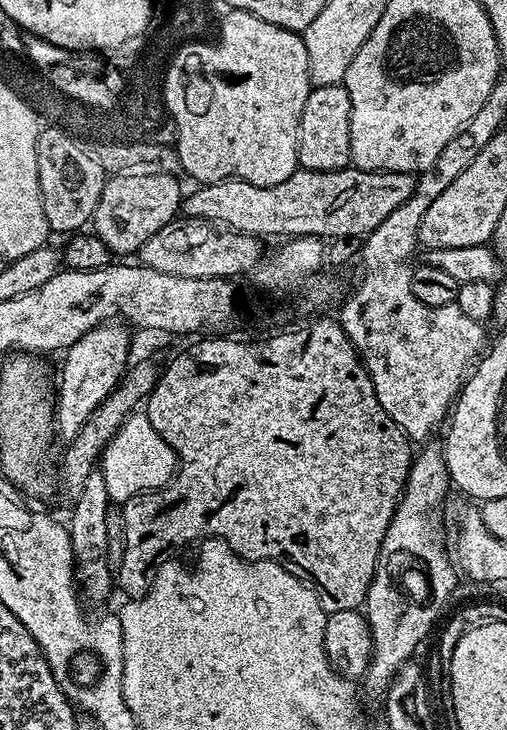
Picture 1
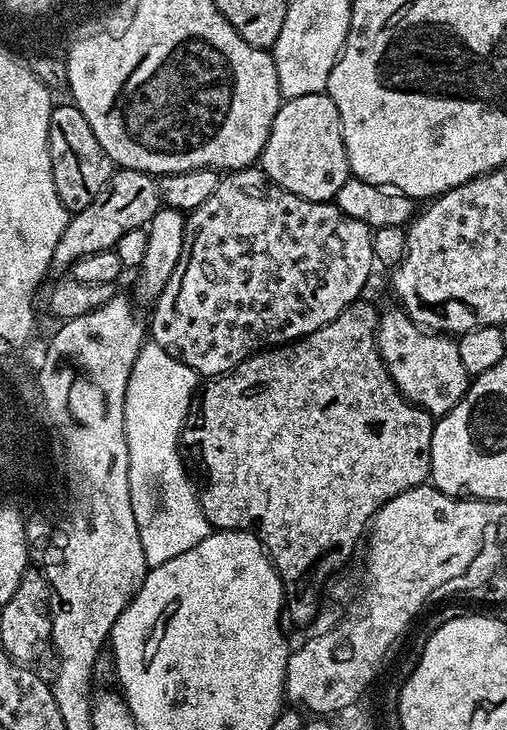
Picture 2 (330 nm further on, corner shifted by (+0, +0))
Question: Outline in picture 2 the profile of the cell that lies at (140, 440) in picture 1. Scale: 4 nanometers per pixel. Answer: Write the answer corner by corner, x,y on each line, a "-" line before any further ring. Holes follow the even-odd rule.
145,343
130,370
130,382
126,386
124,429
130,454
130,502
142,538
142,554
146,554
149,568
157,568
162,562
170,562
170,558
178,558
178,554
186,554
186,550
198,546
210,531
197,489
192,489
180,461
180,433
197,391
198,373
193,368
178,358
170,358
162,346

